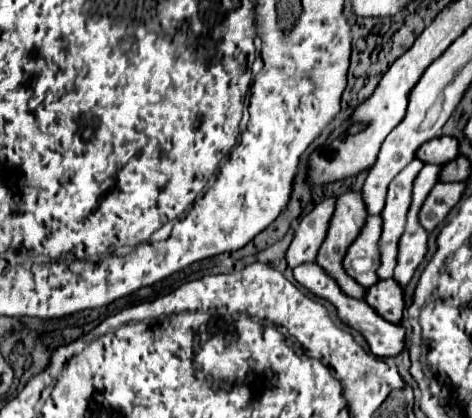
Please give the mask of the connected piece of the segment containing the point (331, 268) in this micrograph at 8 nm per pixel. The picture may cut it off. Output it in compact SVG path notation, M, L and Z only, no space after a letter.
M347 192L347 194L341 194L337 196L335 200L335 212L331 216L331 222L329 222L329 228L327 228L327 240L323 240L321 248L319 248L319 254L317 254L317 264L337 282L337 286L343 290L343 294L351 296L351 298L363 298L363 292L365 288L359 286L355 280L351 280L345 272L343 272L343 256L347 252L347 248L351 246L351 242L355 240L355 236L359 234L359 228L363 228L365 224L365 218L367 218L367 210L365 210L365 204L359 196L359 192Z

